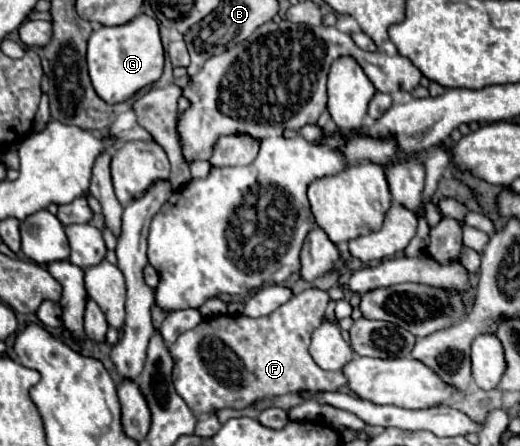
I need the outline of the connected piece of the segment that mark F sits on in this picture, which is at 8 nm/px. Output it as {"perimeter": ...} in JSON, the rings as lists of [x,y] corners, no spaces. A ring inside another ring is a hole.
{"perimeter":[[[304,290],[292,296],[290,302],[280,306],[268,316],[262,318],[248,318],[248,316],[212,316],[202,320],[196,328],[180,334],[168,348],[174,358],[174,372],[172,382],[176,392],[184,398],[188,408],[194,416],[212,414],[220,408],[236,408],[244,410],[246,406],[254,404],[262,398],[274,398],[282,394],[302,394],[302,392],[336,392],[338,388],[346,386],[346,378],[342,372],[328,372],[322,370],[310,356],[310,334],[322,322],[328,306],[328,294],[322,290]]]}

